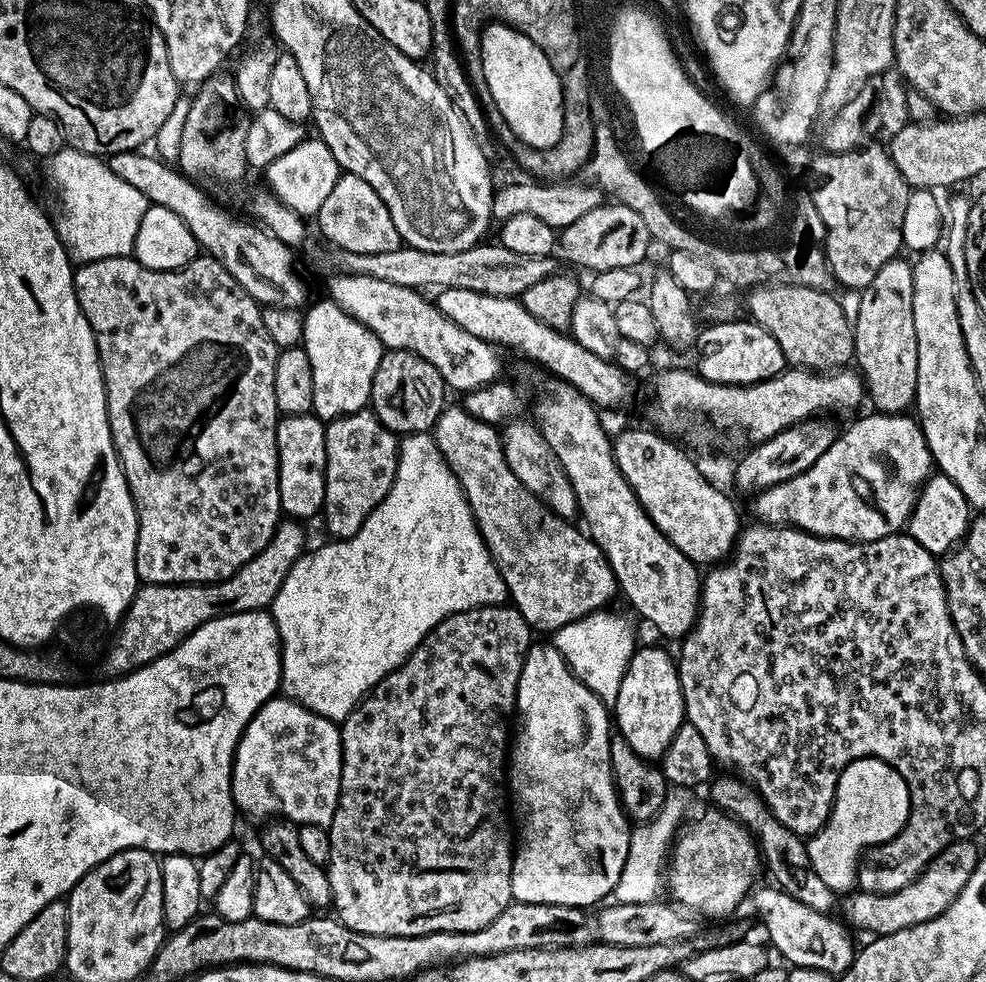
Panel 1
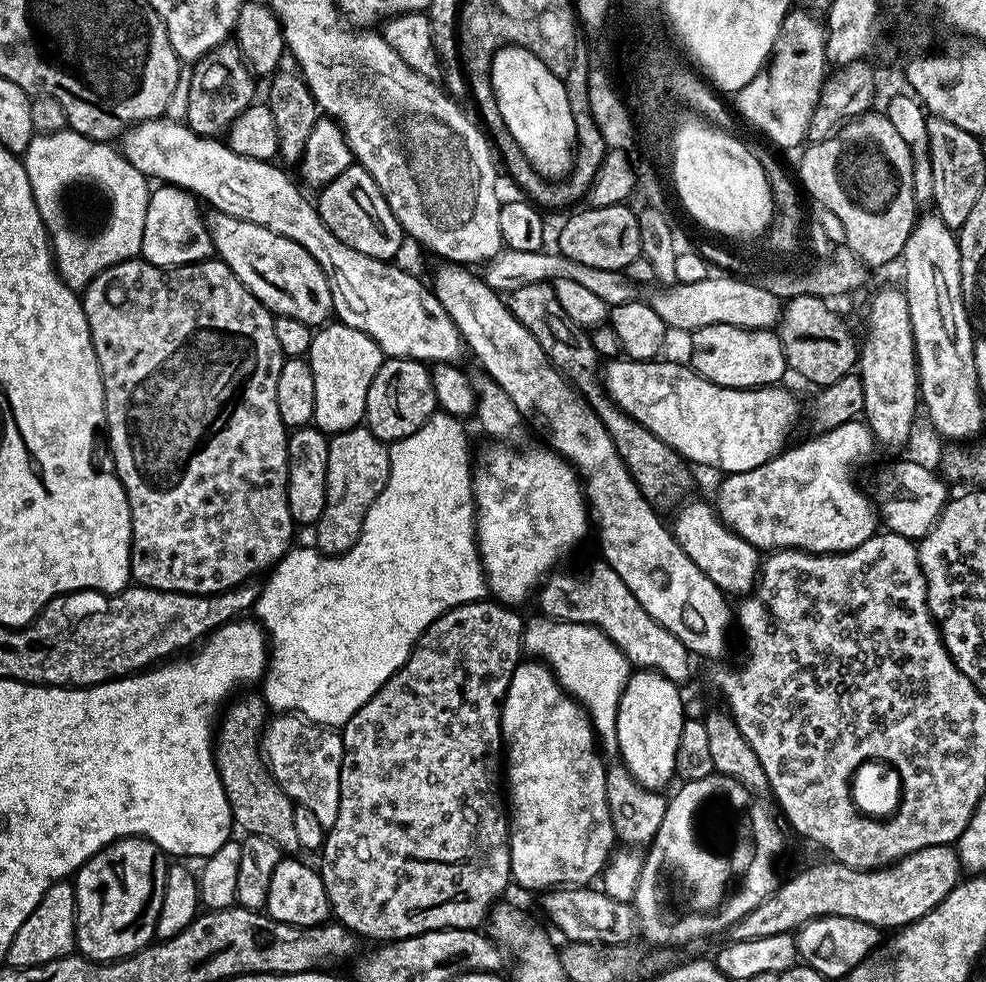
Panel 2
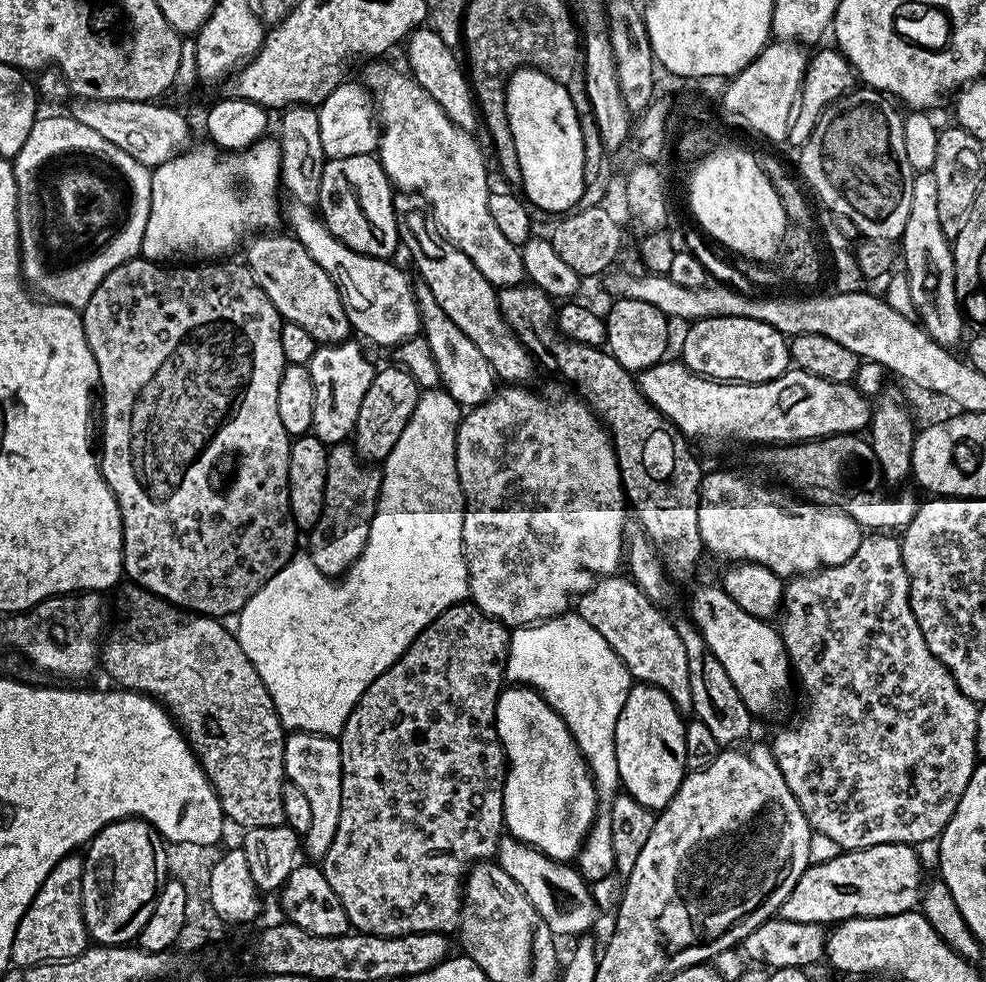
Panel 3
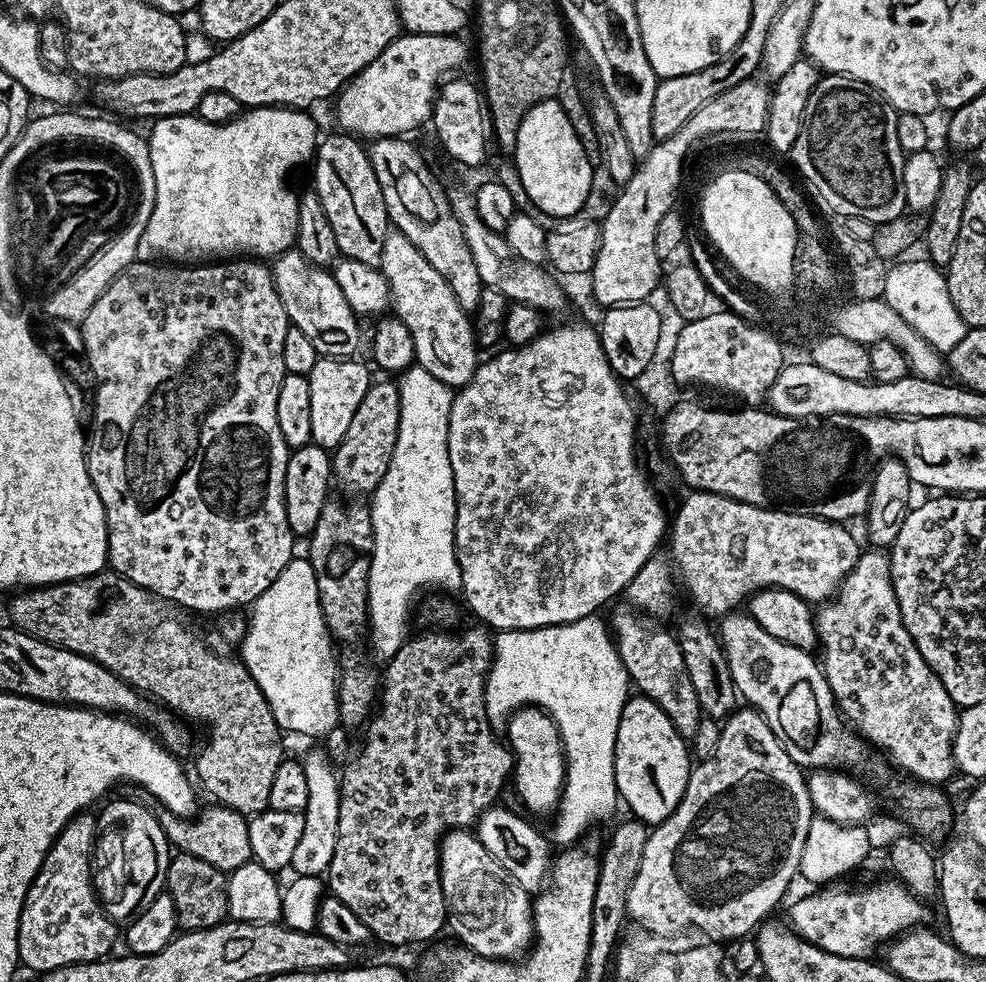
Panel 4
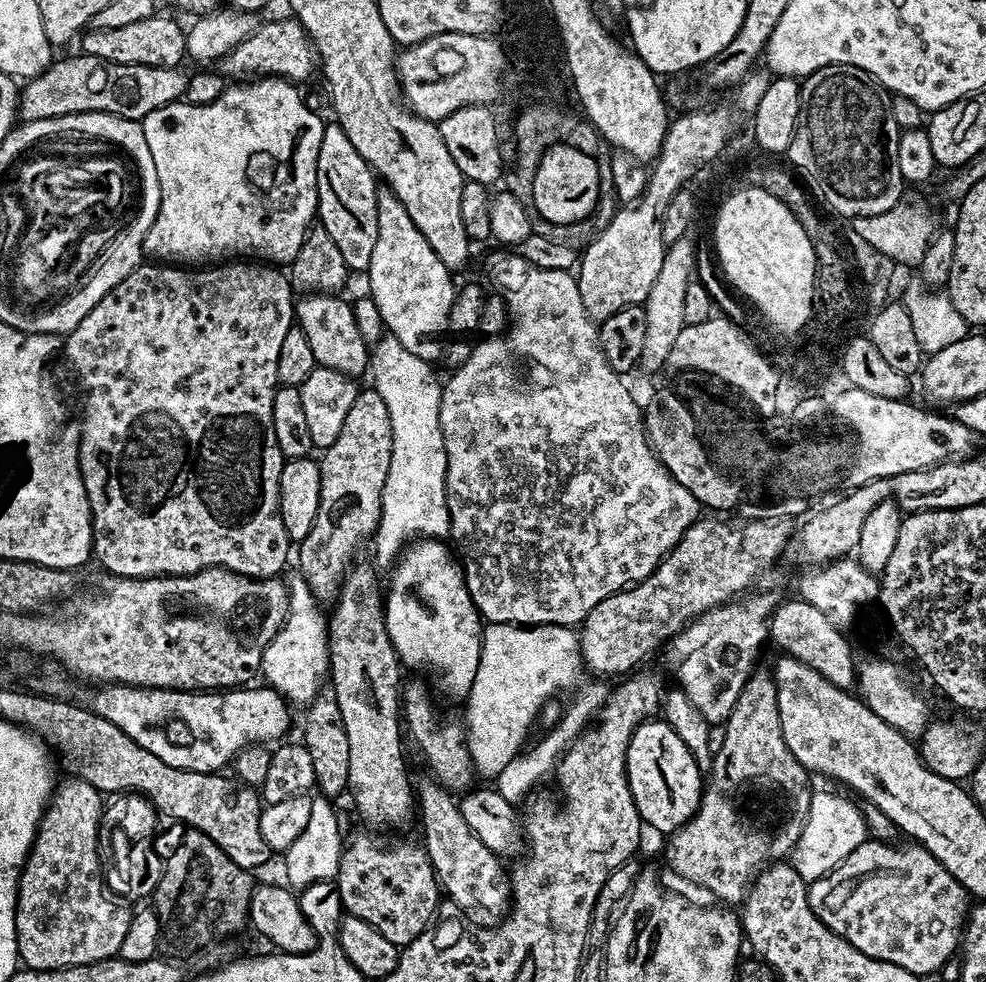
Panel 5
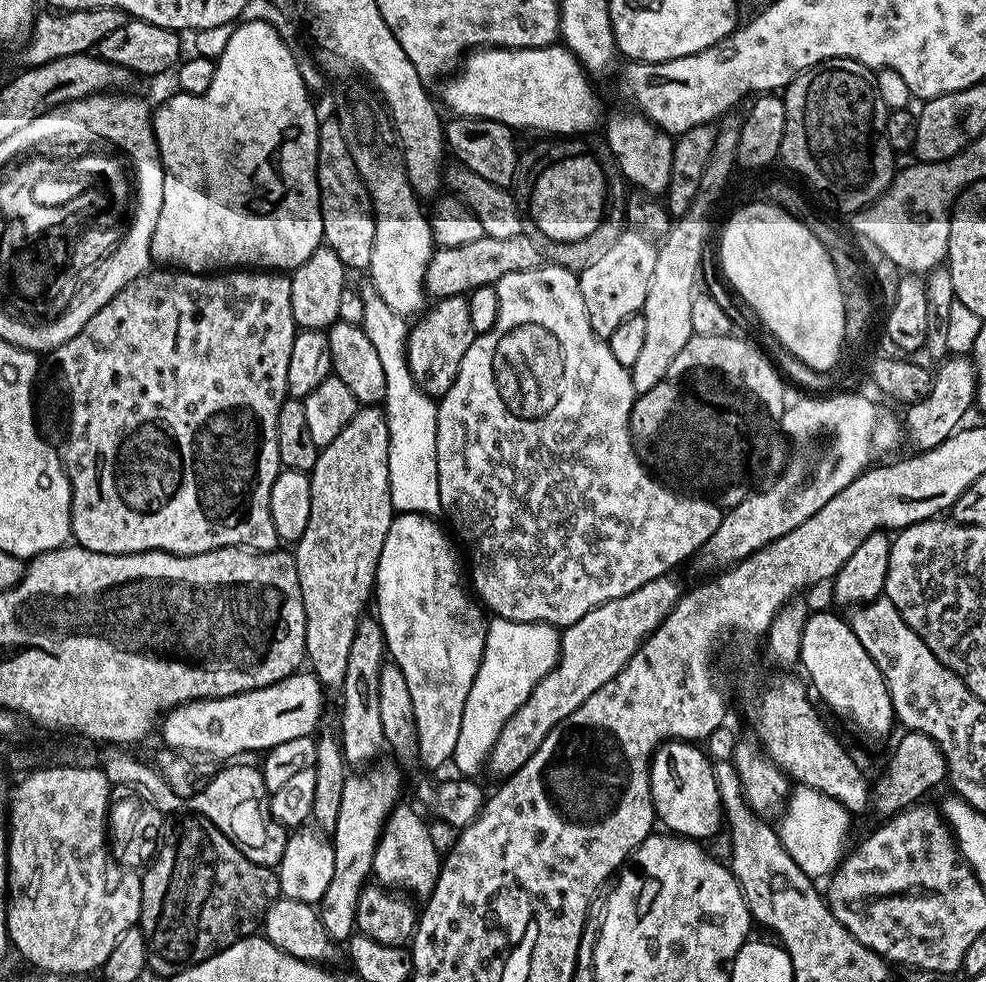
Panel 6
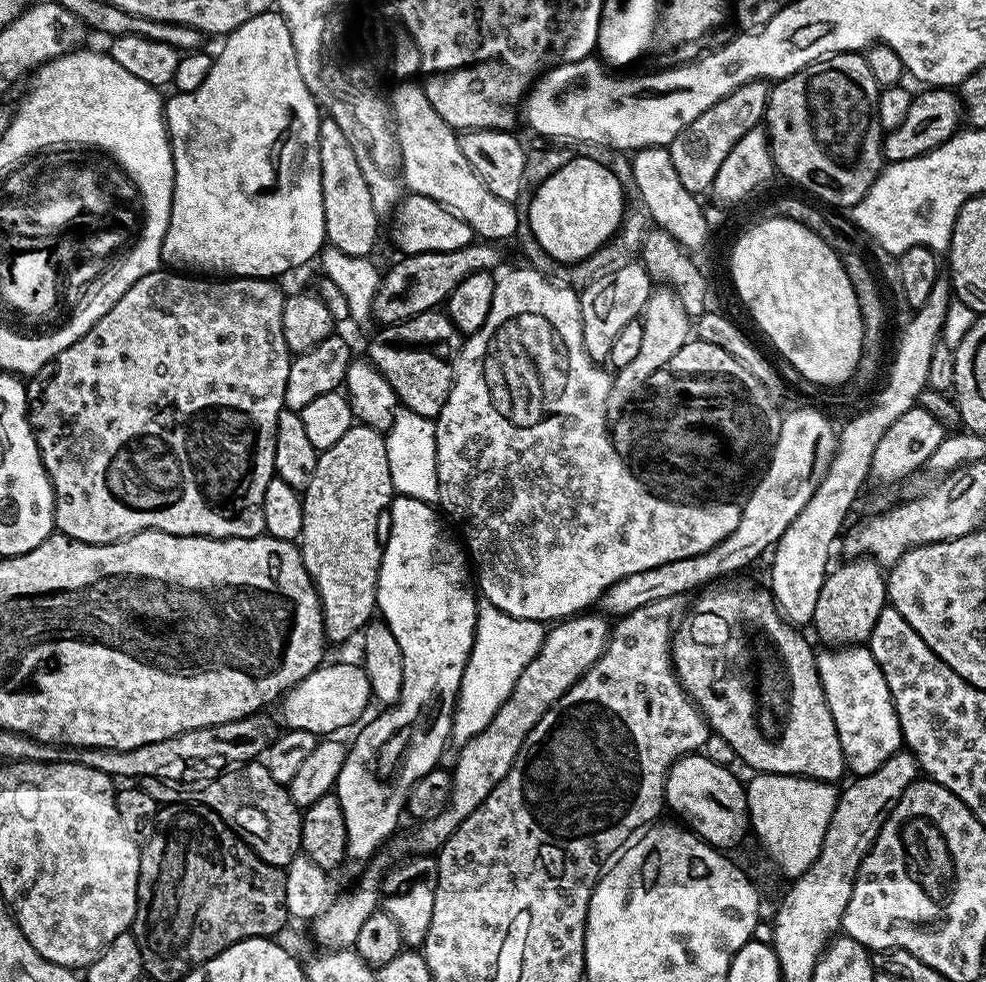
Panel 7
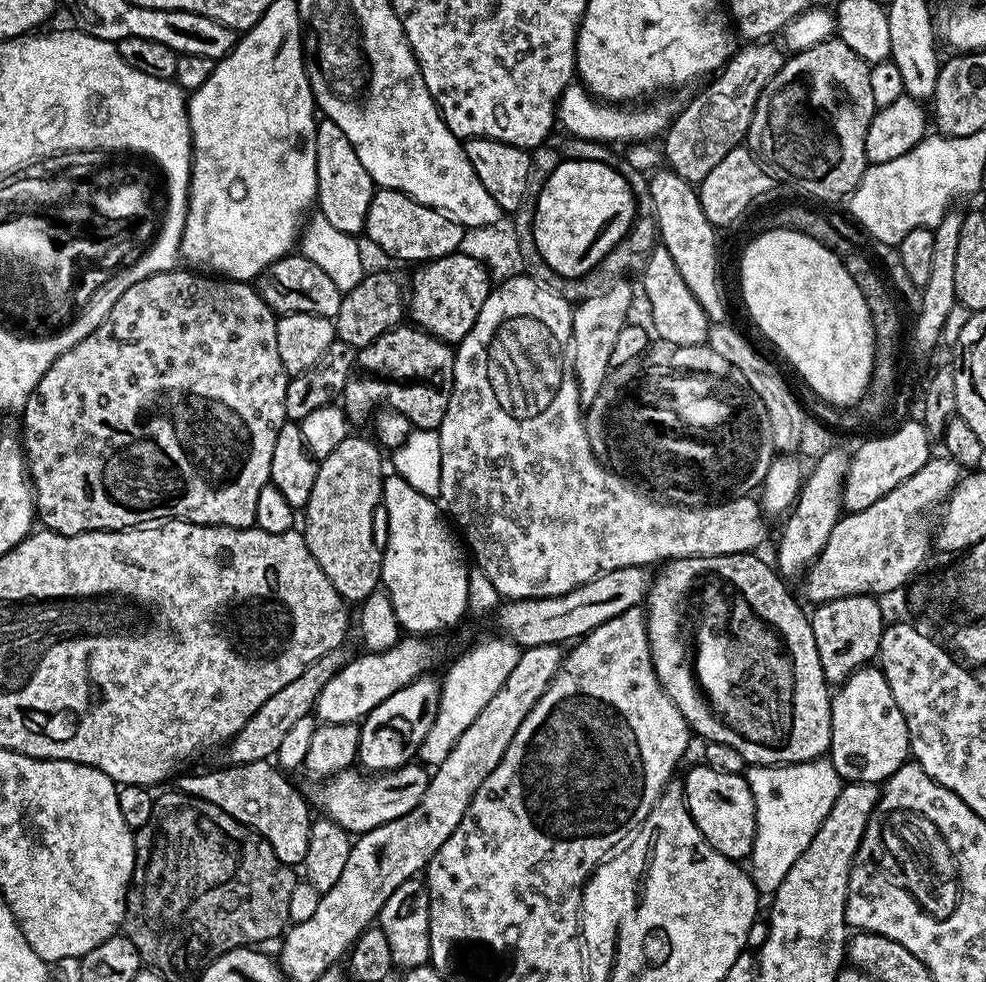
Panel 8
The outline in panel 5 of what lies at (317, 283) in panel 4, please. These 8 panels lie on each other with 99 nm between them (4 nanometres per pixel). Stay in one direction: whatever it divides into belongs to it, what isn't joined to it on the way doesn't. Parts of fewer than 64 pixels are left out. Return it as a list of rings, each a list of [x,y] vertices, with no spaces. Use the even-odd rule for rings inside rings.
[[[336,294],[301,295],[294,304],[294,320],[309,339],[319,367],[338,370],[350,378],[360,378],[370,368],[370,346],[362,338],[352,304],[340,298]]]

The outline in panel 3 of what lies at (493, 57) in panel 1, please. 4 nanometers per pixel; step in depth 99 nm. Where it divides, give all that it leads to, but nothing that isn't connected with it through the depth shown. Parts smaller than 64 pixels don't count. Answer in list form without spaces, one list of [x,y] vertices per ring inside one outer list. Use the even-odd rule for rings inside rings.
[[[536,68],[516,69],[508,78],[506,114],[520,167],[520,184],[522,189],[524,188],[523,199],[533,209],[541,208],[544,212],[560,212],[556,214],[571,213],[577,207],[579,199],[582,198],[586,183],[586,169],[584,167],[585,147],[580,129],[580,113],[574,110],[574,102],[568,93],[567,83],[555,80],[552,76],[548,76]]]

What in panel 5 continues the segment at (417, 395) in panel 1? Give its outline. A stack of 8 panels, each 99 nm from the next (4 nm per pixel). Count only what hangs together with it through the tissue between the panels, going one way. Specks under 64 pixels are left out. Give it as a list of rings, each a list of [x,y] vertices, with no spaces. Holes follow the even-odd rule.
[[[375,387],[357,391],[354,406],[342,422],[342,431],[330,447],[323,449],[318,463],[322,474],[322,492],[318,494],[318,514],[310,534],[299,541],[299,575],[308,583],[317,601],[335,601],[344,575],[357,559],[356,551],[371,541],[380,525],[380,499],[390,470],[392,457],[392,427],[390,410],[382,402]],[[356,556],[356,557],[355,557]]]

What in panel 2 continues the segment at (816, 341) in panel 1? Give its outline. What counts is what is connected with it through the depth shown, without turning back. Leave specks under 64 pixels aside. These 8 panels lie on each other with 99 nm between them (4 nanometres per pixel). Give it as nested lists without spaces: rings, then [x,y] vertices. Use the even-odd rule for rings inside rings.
[[[794,297],[783,305],[778,325],[778,335],[789,369],[817,386],[838,382],[858,364],[858,340],[844,329],[839,314],[827,306],[818,297]]]

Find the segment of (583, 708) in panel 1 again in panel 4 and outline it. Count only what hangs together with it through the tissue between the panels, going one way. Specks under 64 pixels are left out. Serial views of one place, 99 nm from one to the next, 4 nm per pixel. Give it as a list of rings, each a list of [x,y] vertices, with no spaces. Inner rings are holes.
[[[526,707],[513,712],[506,721],[507,747],[514,757],[514,780],[520,800],[532,812],[548,812],[557,807],[564,790],[566,757],[556,723],[543,708]]]

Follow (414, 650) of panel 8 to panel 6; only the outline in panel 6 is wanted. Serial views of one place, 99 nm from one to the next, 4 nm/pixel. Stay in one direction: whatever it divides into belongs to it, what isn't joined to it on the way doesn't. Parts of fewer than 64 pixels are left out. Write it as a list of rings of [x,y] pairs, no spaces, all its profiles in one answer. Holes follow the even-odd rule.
[[[297,670],[285,680],[265,688],[179,704],[163,717],[159,728],[169,749],[181,754],[201,752],[204,756],[224,760],[220,762],[228,762],[243,757],[240,756],[243,752],[260,754],[278,746],[278,742],[312,736],[324,712],[324,695],[326,692],[318,677],[311,671]]]

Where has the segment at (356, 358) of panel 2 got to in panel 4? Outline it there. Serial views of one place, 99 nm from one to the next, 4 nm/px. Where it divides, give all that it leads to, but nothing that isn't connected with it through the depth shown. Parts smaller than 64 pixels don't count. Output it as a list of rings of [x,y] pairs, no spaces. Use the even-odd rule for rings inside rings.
[[[320,358],[314,370],[308,373],[310,382],[310,430],[312,443],[319,448],[334,450],[346,438],[346,430],[354,419],[354,410],[358,410],[358,402],[366,398],[366,390],[370,383],[367,363],[359,364],[356,358]]]

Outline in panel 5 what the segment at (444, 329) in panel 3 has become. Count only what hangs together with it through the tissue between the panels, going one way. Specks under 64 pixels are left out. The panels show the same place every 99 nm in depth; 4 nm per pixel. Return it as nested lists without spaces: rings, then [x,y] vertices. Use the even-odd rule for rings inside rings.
[[[377,187],[376,201],[378,202],[378,242],[374,242],[374,255],[370,257],[370,266],[366,273],[369,288],[367,291],[382,314],[385,329],[394,338],[398,338],[398,342],[402,342],[402,346],[406,346],[410,354],[418,354],[418,358],[436,362],[439,356],[441,359],[442,348],[432,344],[432,340],[438,339],[443,334],[444,320],[446,324],[446,317],[456,300],[458,291],[457,285],[452,285],[453,273],[444,265],[442,258],[438,258],[438,254],[430,250],[430,242],[422,238],[422,230],[414,226],[414,218],[406,214],[406,206],[398,202],[398,198],[388,187]]]

